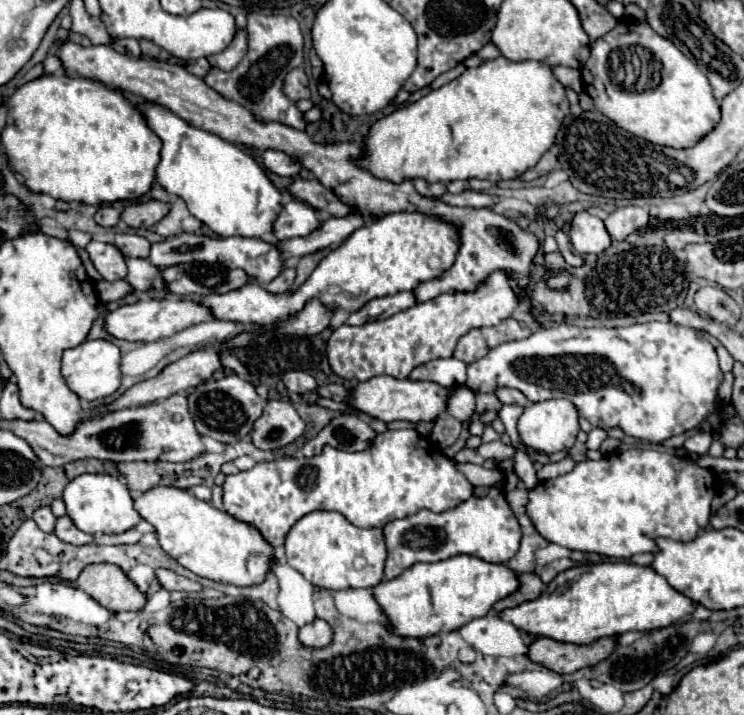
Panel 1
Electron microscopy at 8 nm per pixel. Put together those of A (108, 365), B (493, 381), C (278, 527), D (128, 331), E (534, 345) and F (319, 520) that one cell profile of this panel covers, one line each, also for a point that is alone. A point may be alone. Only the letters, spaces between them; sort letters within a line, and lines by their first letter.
A
B E
C
D
F

